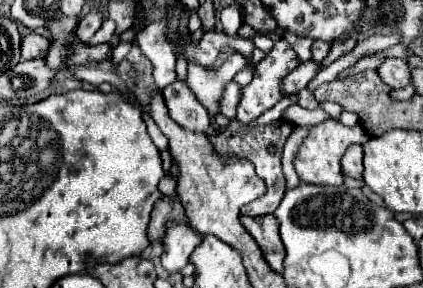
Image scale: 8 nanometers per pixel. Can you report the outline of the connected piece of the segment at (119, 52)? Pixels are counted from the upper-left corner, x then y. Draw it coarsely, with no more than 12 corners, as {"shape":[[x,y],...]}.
{"shape":[[121,41],[113,50],[113,71],[130,51],[132,42]]}

